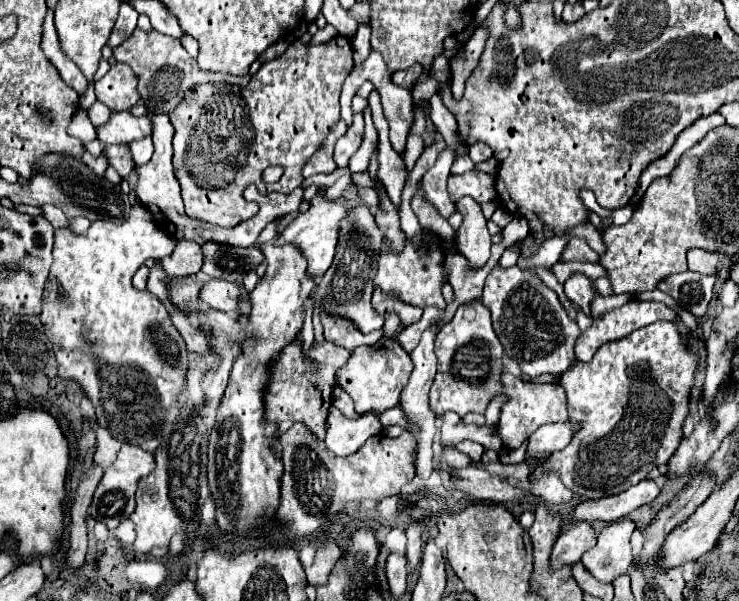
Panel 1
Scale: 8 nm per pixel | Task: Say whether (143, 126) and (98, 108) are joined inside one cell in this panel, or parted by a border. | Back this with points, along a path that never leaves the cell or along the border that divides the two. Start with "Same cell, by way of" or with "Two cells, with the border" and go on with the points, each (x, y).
Two cells, with the border (96, 127), (105, 124), (105, 122), (109, 120), (109, 116), (111, 116), (113, 112)

